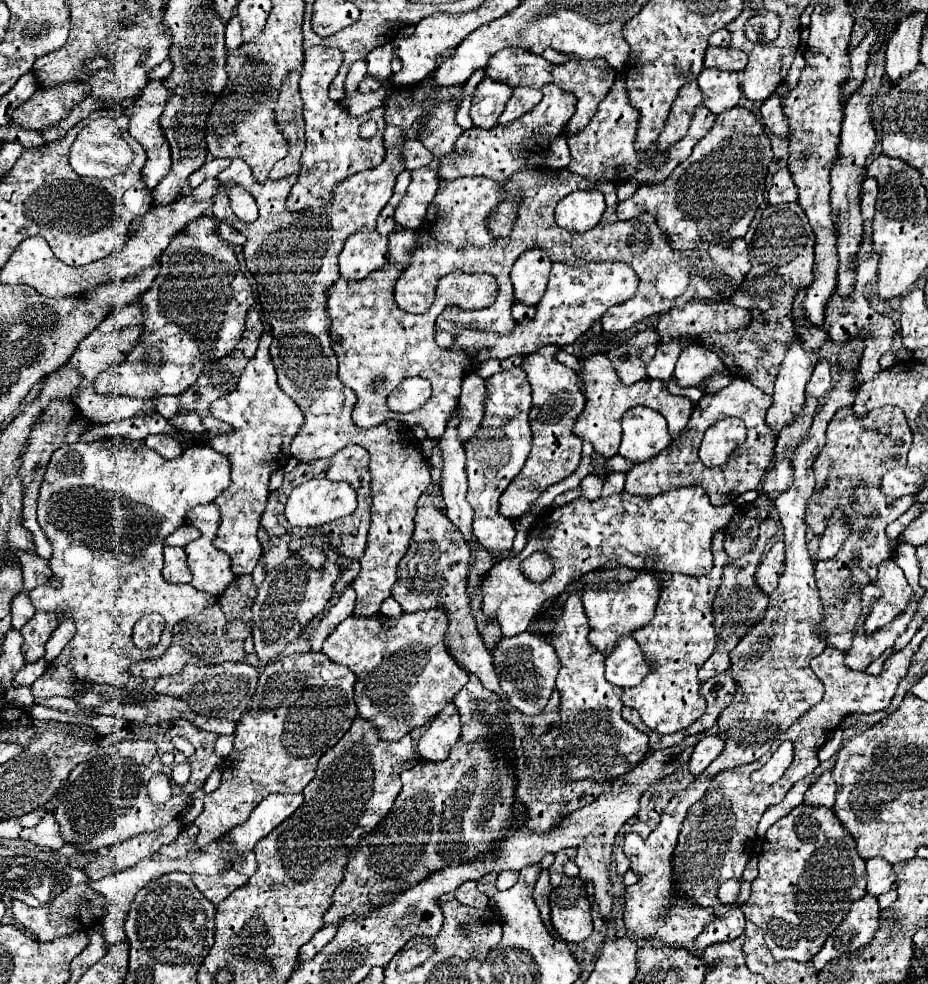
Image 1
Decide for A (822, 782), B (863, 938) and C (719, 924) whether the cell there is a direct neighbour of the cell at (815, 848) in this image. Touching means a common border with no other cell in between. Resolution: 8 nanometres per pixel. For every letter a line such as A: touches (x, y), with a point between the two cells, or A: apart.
A: touches (817, 806)
B: touches (837, 925)
C: touches (743, 913)

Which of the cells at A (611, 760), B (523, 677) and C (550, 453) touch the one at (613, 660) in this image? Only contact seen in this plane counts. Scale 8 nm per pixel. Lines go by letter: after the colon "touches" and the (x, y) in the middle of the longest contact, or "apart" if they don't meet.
A: touches (606, 678)
B: apart
C: apart

